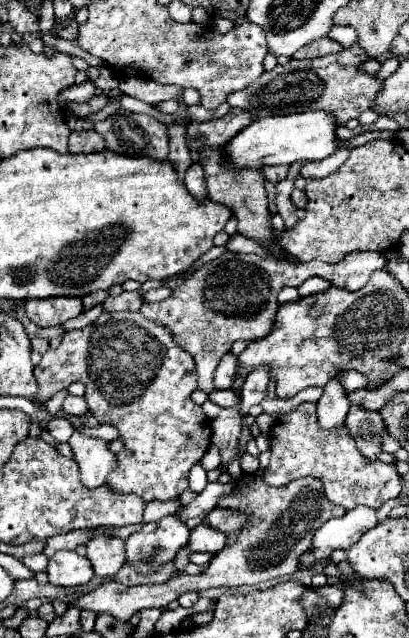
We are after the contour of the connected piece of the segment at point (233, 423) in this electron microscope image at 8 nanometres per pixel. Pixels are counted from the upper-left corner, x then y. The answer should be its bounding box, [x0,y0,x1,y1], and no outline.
[211,406,243,472]

